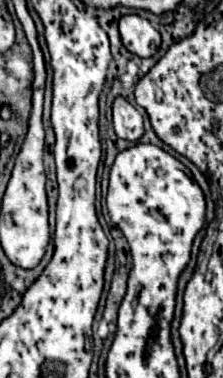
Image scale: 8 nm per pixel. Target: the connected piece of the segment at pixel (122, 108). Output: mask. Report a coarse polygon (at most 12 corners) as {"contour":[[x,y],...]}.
{"contour":[[123,96],[113,102],[119,138],[137,142],[143,116]]}

